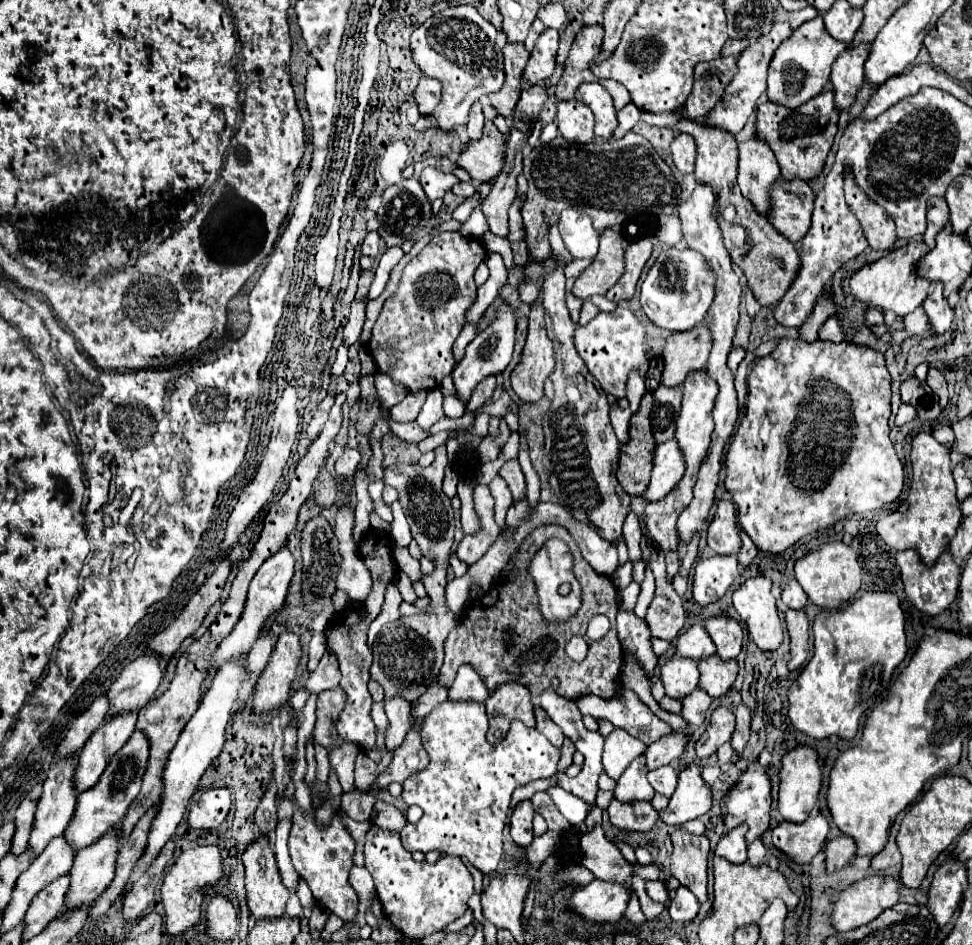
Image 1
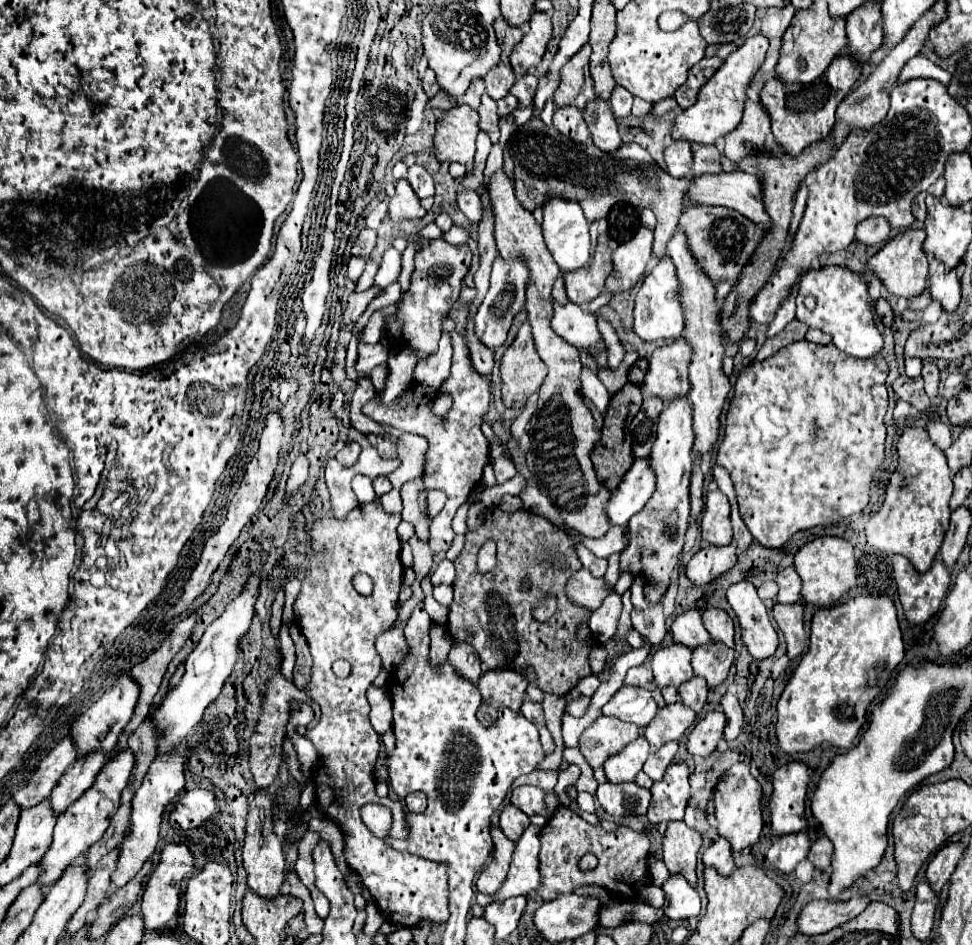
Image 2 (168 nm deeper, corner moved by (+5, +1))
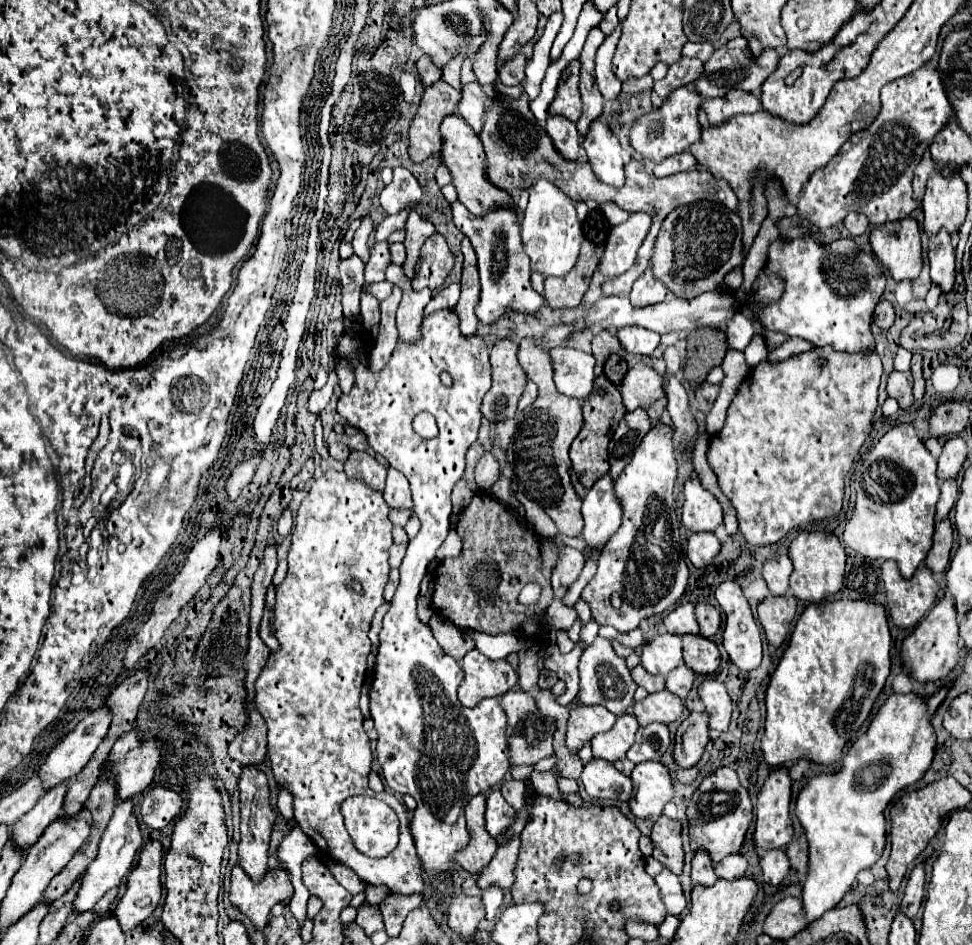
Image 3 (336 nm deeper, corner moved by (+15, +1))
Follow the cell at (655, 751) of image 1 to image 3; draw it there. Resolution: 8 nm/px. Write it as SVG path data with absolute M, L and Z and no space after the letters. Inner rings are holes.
M663 689L657 693L649 693L643 701L635 701L633 713L635 713L639 725L649 725L653 721L661 721L661 723L669 725L681 715L683 707L685 705L681 699L677 699L677 695Z

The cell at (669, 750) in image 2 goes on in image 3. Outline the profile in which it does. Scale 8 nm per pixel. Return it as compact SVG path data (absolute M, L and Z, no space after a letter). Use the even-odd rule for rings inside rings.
M651 723L649 727L639 727L635 743L627 751L627 759L633 763L641 763L647 759L659 761L659 757L667 751L669 743L671 737L665 723Z

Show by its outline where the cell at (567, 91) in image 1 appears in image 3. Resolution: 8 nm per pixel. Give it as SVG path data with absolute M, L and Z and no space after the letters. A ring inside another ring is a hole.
M573 61L557 87L557 95L549 105L549 115L561 115L577 123L581 115L581 97L579 97L579 61Z

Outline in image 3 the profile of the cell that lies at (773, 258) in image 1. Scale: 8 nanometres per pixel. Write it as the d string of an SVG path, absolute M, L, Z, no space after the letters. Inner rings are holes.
M721 205L721 211L671 211L655 239L651 271L675 297L693 299L705 291L715 291L723 277L741 267L743 261L741 219Z

